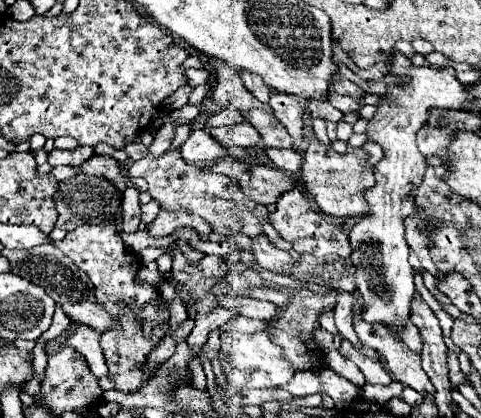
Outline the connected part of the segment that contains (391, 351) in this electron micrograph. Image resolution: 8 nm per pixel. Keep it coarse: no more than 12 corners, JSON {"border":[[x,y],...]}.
{"border":[[355,290],[353,328],[361,344],[385,358],[397,382],[434,394],[419,352],[395,340],[383,322],[361,320]]}

